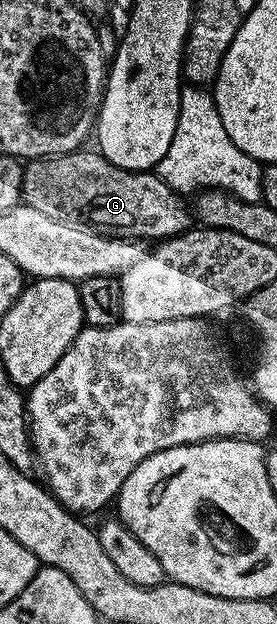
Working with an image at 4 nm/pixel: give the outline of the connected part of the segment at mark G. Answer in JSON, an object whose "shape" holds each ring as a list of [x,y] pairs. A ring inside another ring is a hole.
{"shape":[[[81,149],[69,155],[53,155],[47,159],[31,160],[24,167],[22,202],[30,205],[30,209],[38,209],[46,213],[46,217],[54,217],[63,223],[75,223],[98,231],[102,235],[111,235],[114,239],[130,239],[133,241],[163,241],[174,235],[182,235],[194,223],[194,215],[183,203],[181,192],[170,189],[152,171],[127,171],[104,158],[99,150]]]}

